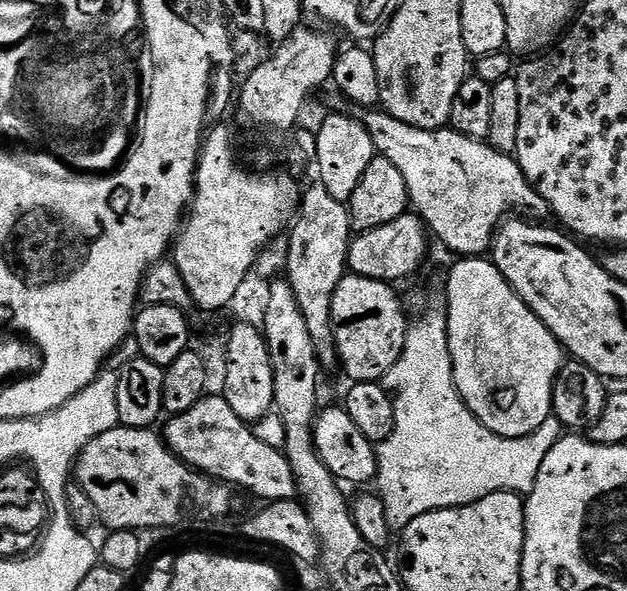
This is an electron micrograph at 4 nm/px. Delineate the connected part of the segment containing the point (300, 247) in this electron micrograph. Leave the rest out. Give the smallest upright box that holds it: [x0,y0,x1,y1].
[285,184,353,368]

